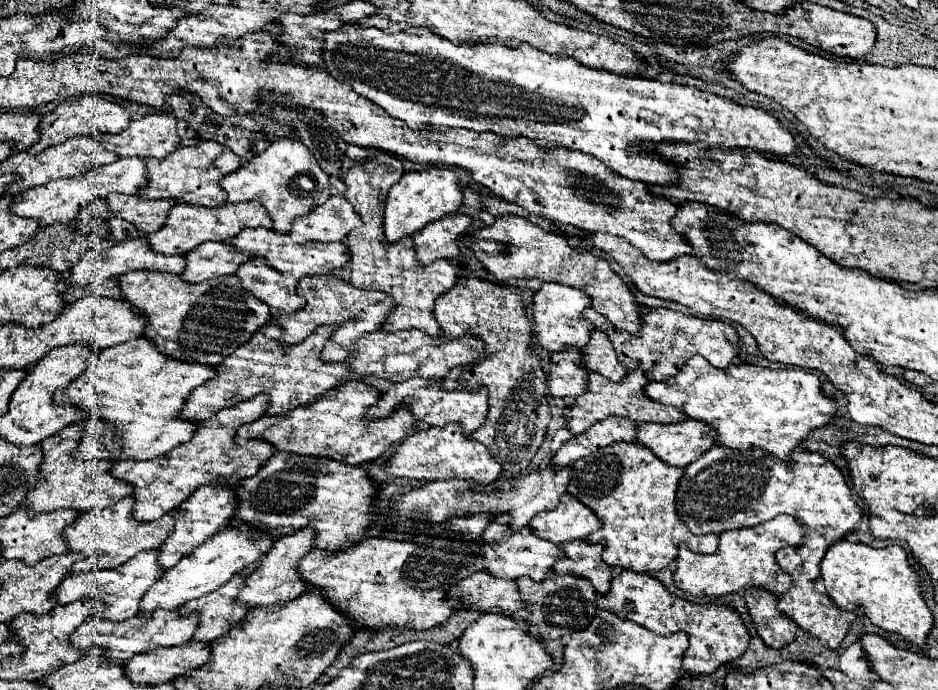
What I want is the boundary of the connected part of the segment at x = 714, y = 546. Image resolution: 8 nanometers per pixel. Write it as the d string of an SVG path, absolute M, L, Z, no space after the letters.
M707 533L699 537L699 553L715 553L719 549L719 535Z

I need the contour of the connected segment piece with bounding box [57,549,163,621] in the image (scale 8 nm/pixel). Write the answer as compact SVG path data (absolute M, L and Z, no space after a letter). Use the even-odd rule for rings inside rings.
M149 549L139 553L139 557L133 557L131 561L123 563L117 569L95 569L95 571L83 571L67 575L65 581L57 589L57 599L61 605L71 603L81 597L93 597L97 601L105 603L105 609L95 613L97 619L111 619L111 621L123 621L129 617L135 617L139 613L139 603L143 599L143 593L163 575L163 567L159 565L159 549Z

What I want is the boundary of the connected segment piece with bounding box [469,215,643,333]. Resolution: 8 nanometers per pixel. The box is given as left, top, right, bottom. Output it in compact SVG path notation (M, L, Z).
M499 217L491 227L475 231L469 237L469 247L475 251L477 259L497 277L497 281L539 277L543 281L557 281L569 287L577 287L591 295L593 309L605 315L617 329L637 333L643 327L641 305L637 303L629 285L611 271L605 259L591 255L589 251L577 251L563 235L549 233L525 217Z

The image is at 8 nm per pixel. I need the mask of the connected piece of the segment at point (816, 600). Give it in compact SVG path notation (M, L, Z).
M787 546L779 549L776 557L777 562L781 565L781 569L793 577L791 589L779 599L779 611L785 613L787 617L791 617L793 621L797 621L799 627L803 627L805 631L809 631L813 637L817 637L817 639L819 639L821 643L825 643L829 649L837 649L839 643L843 641L843 637L847 635L849 627L853 625L855 613L837 607L825 593L819 593L819 591L817 591L815 581L809 579L803 572L795 547Z

